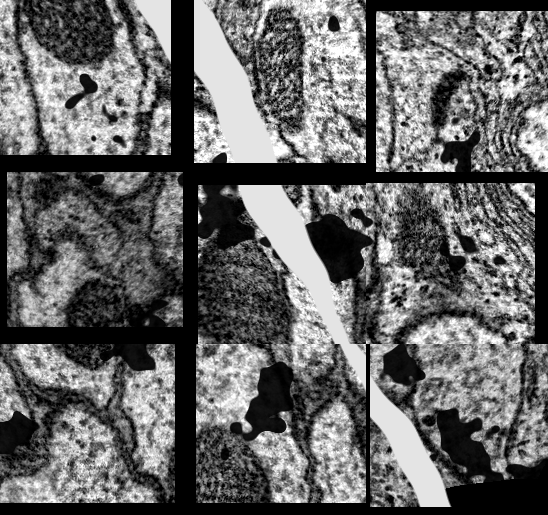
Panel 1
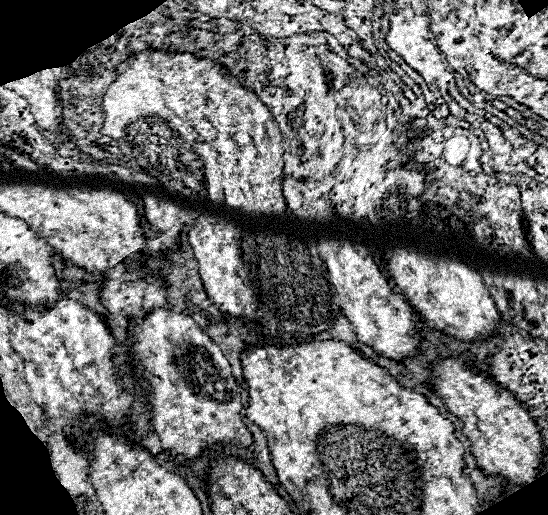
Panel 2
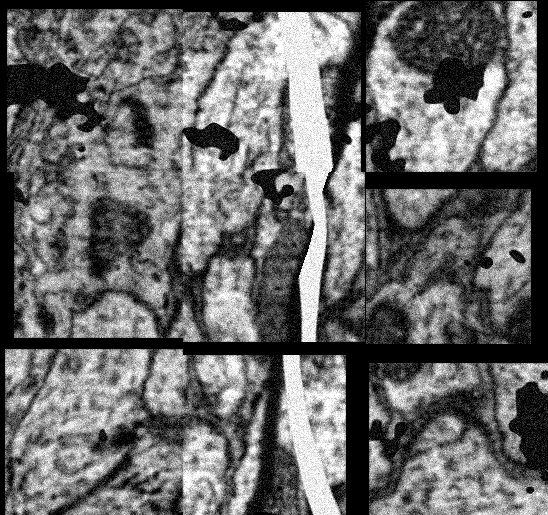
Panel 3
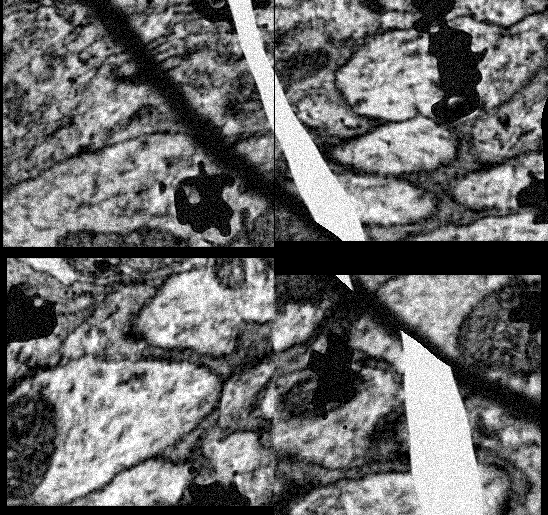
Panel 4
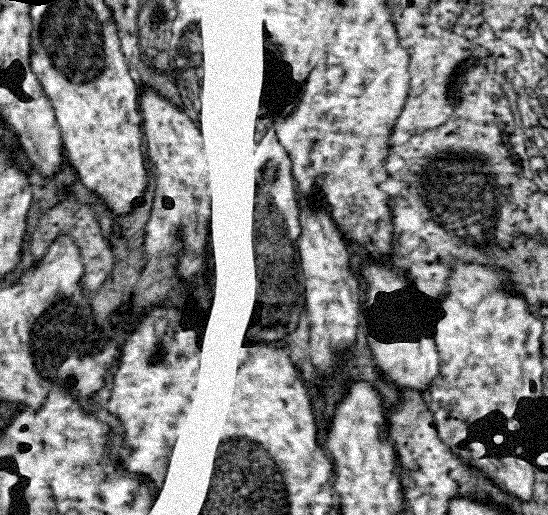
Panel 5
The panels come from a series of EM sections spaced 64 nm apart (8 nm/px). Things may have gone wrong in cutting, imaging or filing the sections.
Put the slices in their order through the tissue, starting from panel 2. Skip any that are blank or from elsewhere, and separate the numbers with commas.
2, 4, 3, 1, 5

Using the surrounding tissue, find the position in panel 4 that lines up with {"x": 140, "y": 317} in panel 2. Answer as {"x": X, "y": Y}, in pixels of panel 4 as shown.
{"x": 266, "y": 396}

